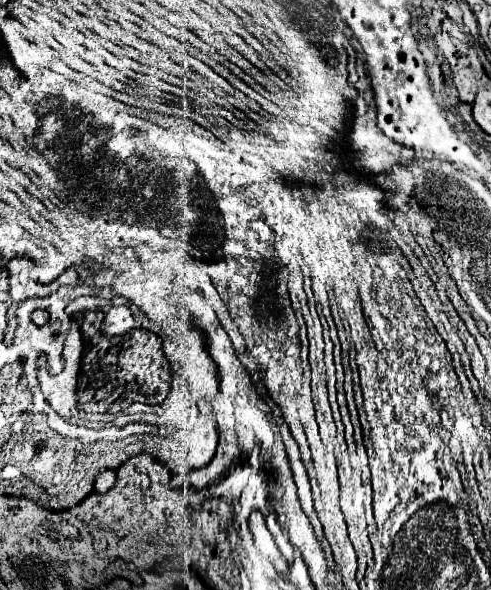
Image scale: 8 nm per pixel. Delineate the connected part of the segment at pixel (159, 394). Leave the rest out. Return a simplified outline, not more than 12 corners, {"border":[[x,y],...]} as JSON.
{"border":[[81,324],[77,408],[121,412],[171,390],[163,340]]}

